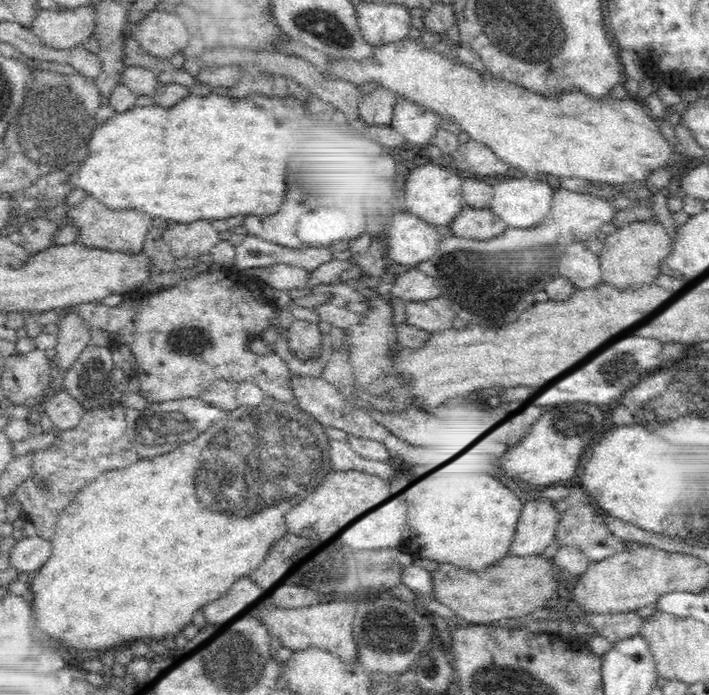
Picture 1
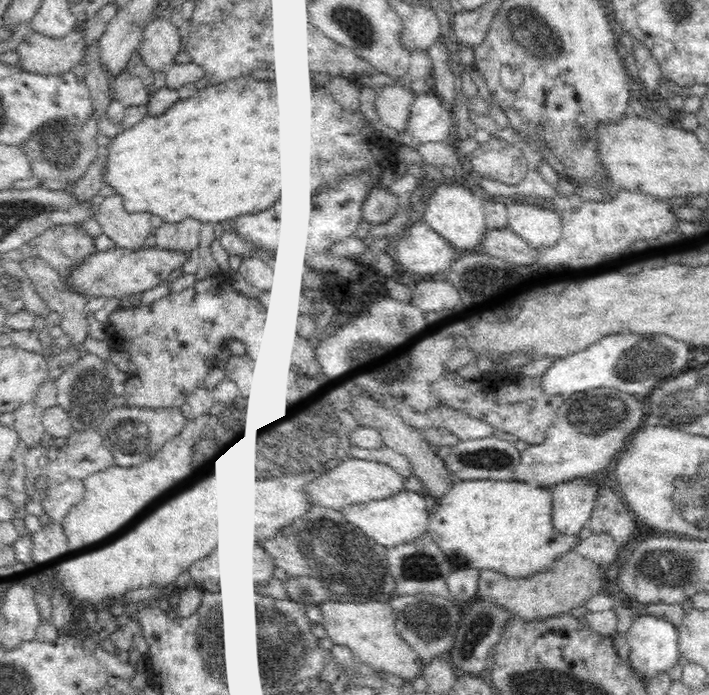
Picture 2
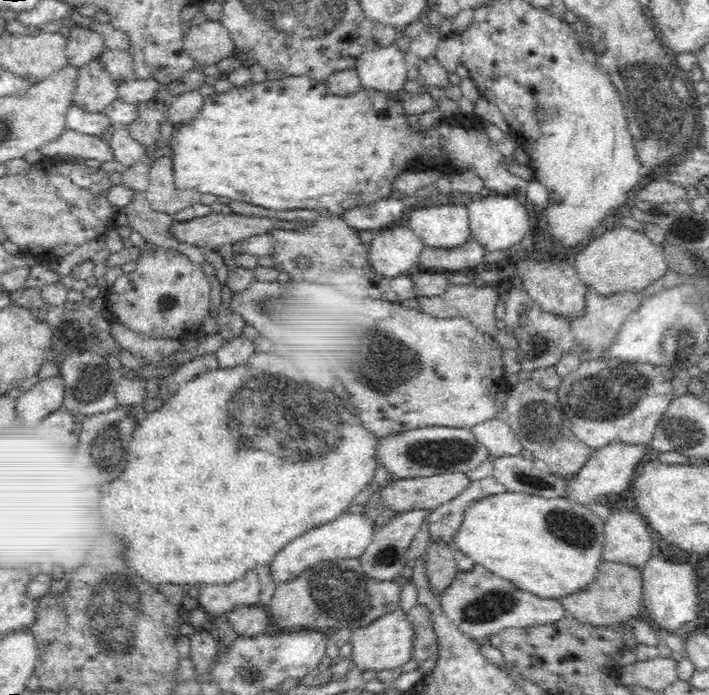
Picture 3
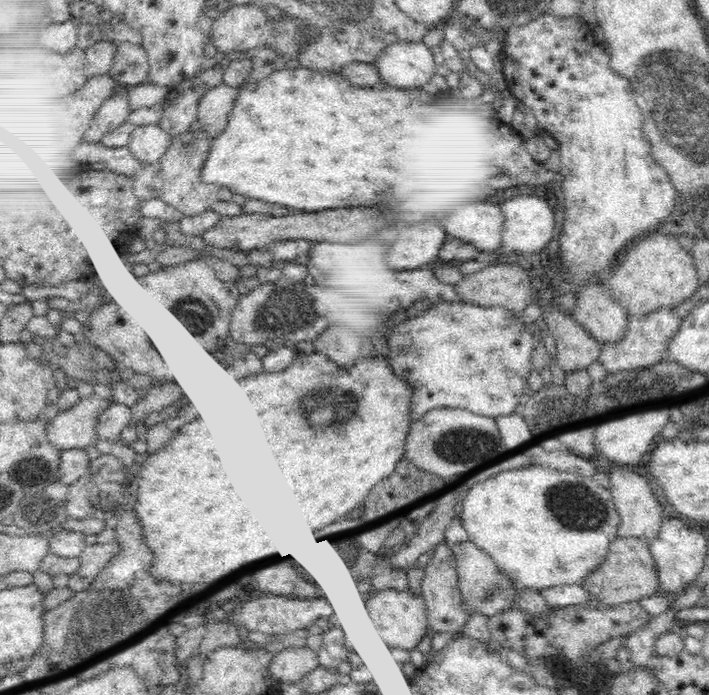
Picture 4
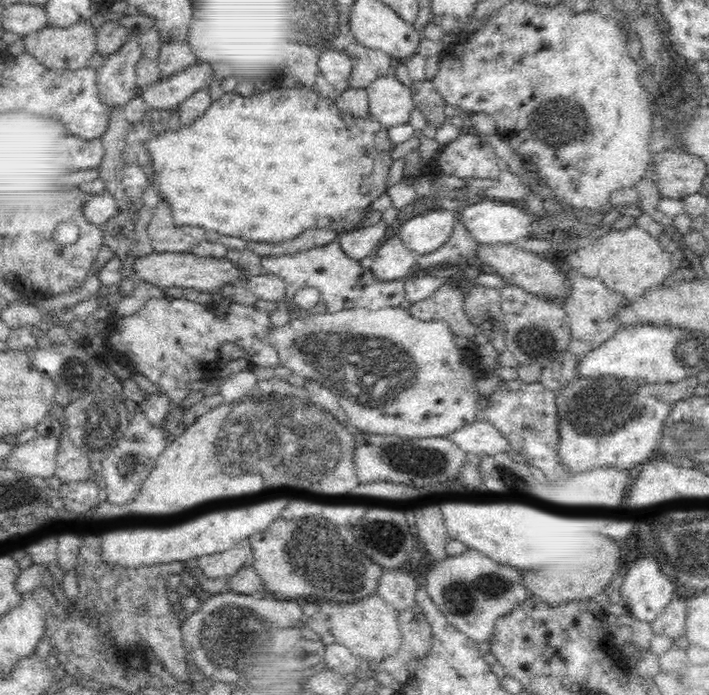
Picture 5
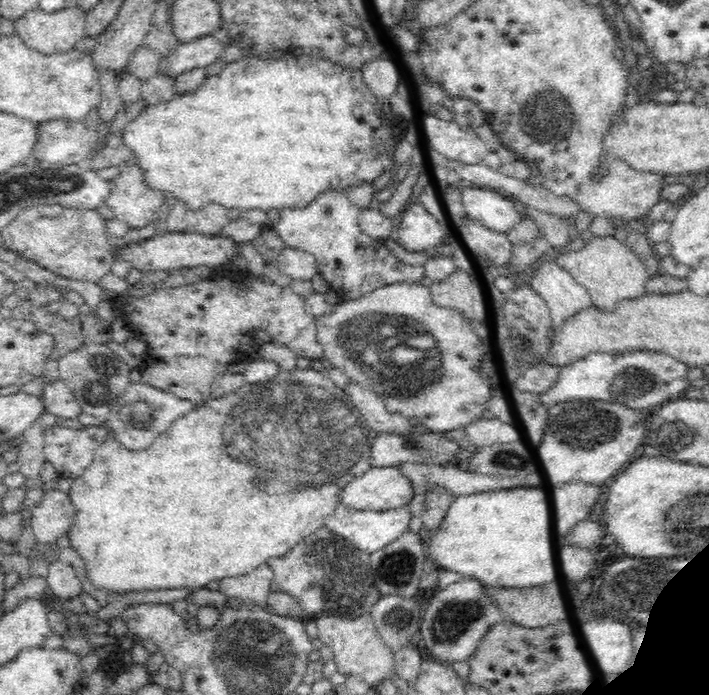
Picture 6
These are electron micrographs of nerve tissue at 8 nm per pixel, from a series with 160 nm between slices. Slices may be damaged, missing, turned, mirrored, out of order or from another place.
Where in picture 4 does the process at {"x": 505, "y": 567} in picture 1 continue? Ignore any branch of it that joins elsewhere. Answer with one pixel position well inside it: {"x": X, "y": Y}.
{"x": 632, "y": 574}

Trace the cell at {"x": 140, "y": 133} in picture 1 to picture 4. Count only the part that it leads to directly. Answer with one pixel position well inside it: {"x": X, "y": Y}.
{"x": 310, "y": 139}

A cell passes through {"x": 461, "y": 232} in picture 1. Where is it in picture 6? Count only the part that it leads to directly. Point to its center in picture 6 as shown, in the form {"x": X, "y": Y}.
{"x": 492, "y": 248}

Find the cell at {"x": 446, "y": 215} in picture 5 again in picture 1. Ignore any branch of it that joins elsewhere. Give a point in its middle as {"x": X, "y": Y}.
{"x": 433, "y": 192}

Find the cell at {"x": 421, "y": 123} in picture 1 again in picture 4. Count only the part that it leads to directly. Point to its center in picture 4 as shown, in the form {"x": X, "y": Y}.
{"x": 407, "y": 65}

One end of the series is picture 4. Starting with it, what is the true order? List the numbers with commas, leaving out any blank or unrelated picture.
4, 3, 5, 6, 2, 1

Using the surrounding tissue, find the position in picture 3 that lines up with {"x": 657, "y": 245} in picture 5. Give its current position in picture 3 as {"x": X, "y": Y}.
{"x": 650, "y": 239}

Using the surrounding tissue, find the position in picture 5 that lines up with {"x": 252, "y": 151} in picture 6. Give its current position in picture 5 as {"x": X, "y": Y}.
{"x": 236, "y": 183}

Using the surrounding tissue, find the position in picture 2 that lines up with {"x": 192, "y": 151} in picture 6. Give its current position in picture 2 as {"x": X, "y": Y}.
{"x": 174, "y": 168}

